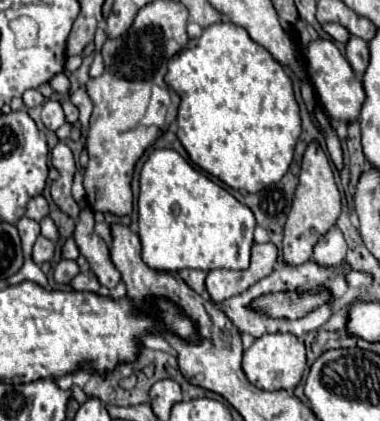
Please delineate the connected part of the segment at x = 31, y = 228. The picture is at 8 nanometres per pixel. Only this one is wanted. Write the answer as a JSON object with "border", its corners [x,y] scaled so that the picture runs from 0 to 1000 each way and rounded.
{"border":[[[55,518],[45,527],[45,546],[50,546],[55,575],[61,575],[61,603],[66,603],[66,613],[82,613],[82,589],[92,580],[92,565],[103,561],[103,527],[76,523],[76,518]]]}

